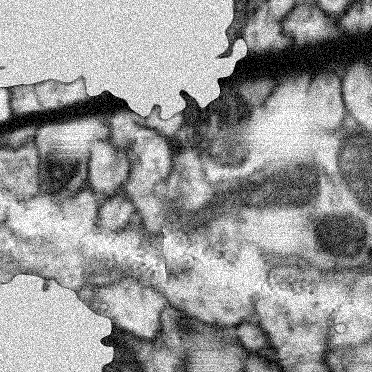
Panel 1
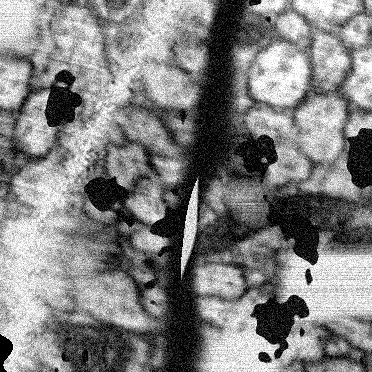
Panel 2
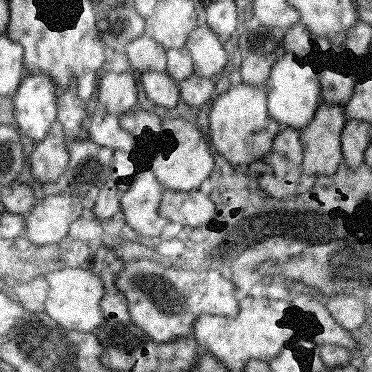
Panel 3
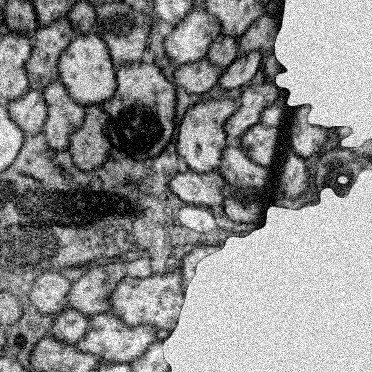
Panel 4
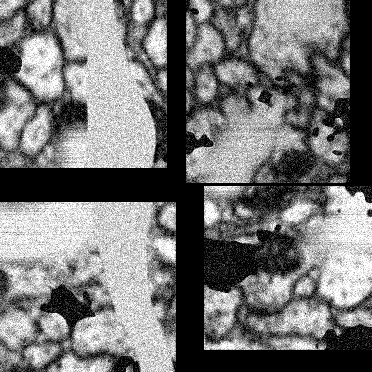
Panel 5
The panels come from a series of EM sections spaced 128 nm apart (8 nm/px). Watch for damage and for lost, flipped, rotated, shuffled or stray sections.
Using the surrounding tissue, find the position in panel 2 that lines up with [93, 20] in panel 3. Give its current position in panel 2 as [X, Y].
[101, 37]

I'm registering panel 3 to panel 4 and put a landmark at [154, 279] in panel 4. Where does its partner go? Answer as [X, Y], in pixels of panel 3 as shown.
[246, 298]

